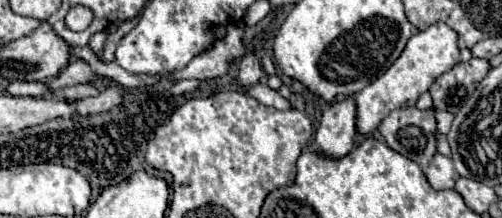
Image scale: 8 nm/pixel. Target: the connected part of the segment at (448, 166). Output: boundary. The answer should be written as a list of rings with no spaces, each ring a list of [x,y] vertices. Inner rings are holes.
[[[440,153],[434,155],[430,165],[424,169],[424,175],[434,189],[452,189],[456,183],[456,169],[452,159]]]

